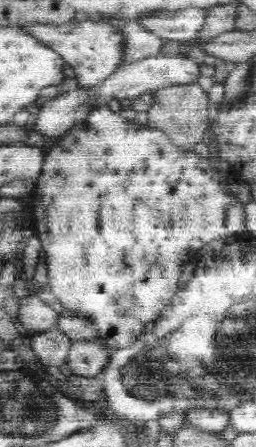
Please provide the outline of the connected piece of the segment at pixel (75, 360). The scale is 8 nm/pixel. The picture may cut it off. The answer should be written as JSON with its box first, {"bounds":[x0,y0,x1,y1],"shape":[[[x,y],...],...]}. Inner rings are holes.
{"bounds":[66,338,115,376],"shape":[[[99,338],[78,340],[71,345],[66,362],[73,375],[101,376],[115,350],[105,345]]]}

